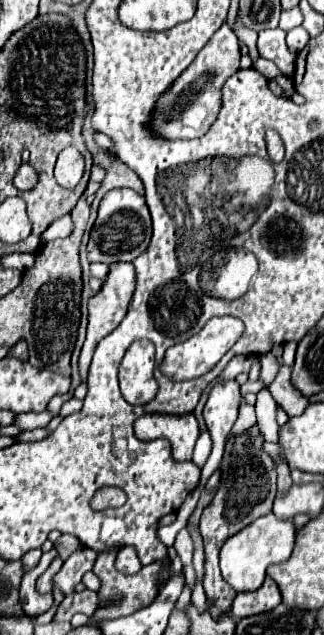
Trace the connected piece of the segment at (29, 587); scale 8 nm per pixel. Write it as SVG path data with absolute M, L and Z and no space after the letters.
M37 569L27 571L23 575L23 583L21 583L21 603L23 603L23 611L29 617L41 615L53 605L53 595L51 593L45 593L45 595L39 593L35 589L35 581L37 581Z

